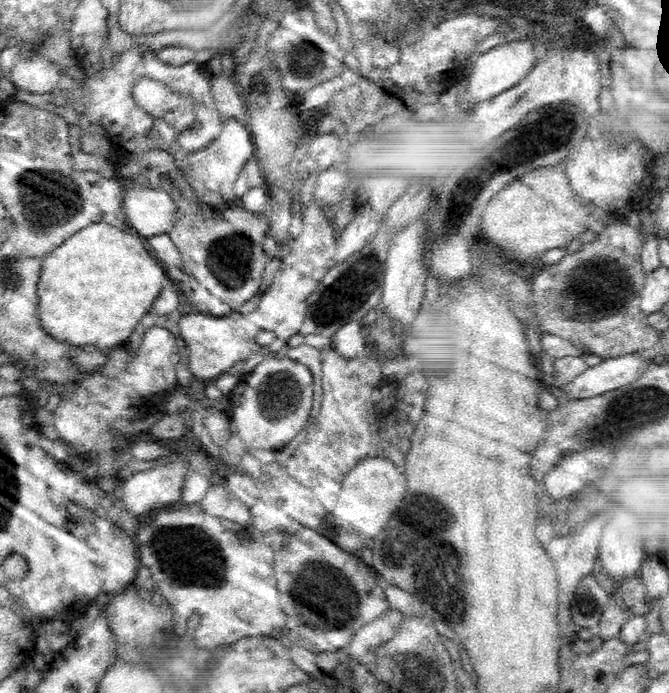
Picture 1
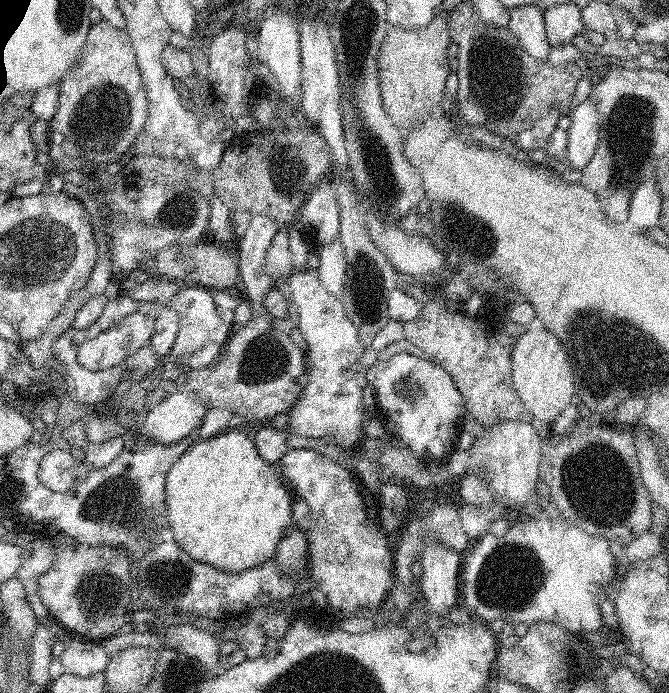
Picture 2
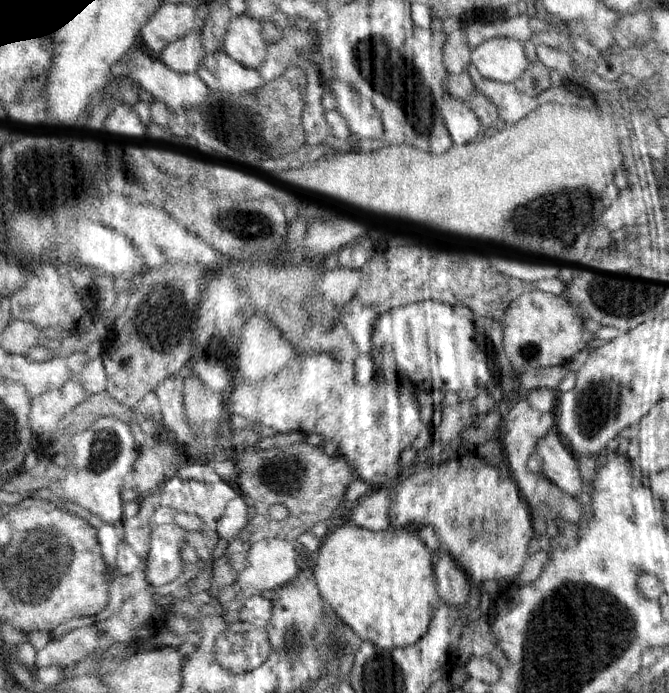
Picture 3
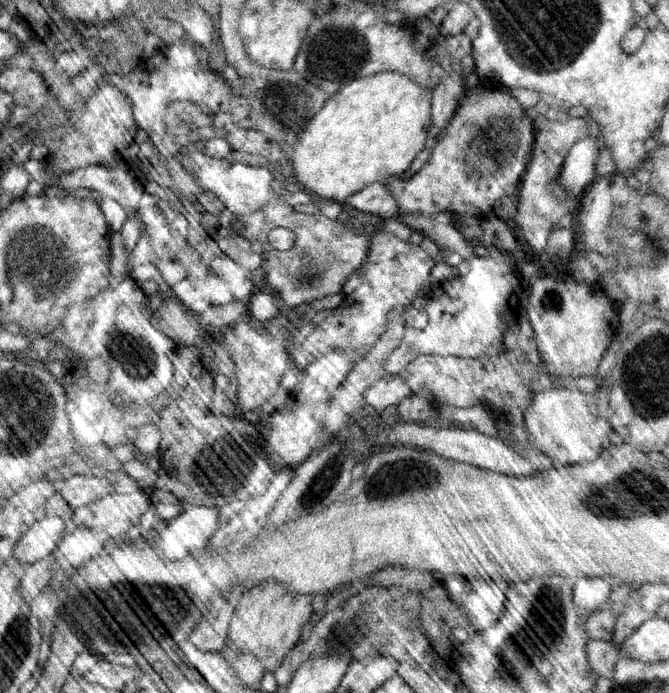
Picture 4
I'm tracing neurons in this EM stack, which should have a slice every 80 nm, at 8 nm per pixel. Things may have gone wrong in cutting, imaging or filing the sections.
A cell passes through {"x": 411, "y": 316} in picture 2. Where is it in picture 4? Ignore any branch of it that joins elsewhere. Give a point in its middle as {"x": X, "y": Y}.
{"x": 390, "y": 390}

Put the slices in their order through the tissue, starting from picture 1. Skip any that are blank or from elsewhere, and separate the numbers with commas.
1, 2, 3, 4

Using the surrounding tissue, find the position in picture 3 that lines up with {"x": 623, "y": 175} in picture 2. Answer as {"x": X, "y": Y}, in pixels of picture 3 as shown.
{"x": 417, "y": 106}

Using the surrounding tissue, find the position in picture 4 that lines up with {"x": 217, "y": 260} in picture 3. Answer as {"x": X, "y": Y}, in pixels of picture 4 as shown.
{"x": 282, "y": 480}

